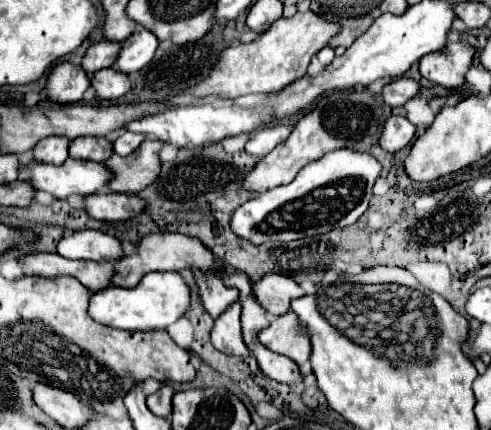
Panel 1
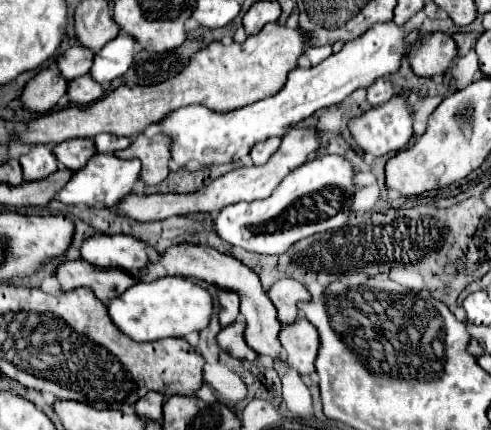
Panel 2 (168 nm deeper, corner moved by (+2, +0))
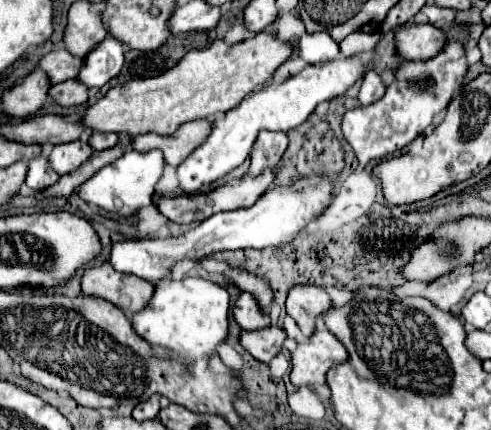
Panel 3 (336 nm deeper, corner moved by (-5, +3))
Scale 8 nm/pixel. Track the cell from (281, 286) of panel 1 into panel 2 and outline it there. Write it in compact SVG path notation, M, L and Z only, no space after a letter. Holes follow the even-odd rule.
M287 278L287 280L279 280L273 284L273 288L269 290L269 298L279 312L279 322L285 326L297 320L297 312L299 312L297 304L309 302L311 294L301 282Z

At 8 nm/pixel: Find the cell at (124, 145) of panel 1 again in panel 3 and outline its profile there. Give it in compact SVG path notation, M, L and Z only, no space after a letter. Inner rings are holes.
M92 133L88 143L92 145L92 149L100 151L100 149L110 149L118 143L118 135L116 133Z

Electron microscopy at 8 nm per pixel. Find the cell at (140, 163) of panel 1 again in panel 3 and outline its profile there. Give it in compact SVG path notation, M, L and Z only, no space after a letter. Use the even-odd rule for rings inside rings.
M188 121L178 127L176 133L172 135L156 135L156 133L146 133L138 135L132 139L132 149L146 153L152 149L160 149L164 153L164 163L178 167L190 153L204 135L208 135L208 123L210 121Z

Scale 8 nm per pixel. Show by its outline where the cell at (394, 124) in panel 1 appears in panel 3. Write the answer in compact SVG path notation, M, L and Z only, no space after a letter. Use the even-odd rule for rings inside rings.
M446 43L444 51L434 59L424 63L404 61L396 71L396 81L388 85L386 95L380 101L350 109L342 119L342 131L344 139L352 145L360 167L364 167L370 159L382 159L406 147L418 135L422 135L434 117L446 109L458 87L458 81L464 79L466 69L464 47L460 43Z

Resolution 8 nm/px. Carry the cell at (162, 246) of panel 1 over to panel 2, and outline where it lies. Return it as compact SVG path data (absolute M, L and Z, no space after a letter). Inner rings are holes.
M181 244L169 248L165 254L161 254L159 262L151 262L145 268L145 276L141 280L151 282L161 276L183 276L183 278L195 278L195 280L205 280L209 284L215 284L223 290L237 292L241 298L241 314L245 316L247 330L245 330L245 340L247 344L257 350L257 354L267 354L271 358L281 358L281 342L279 342L279 332L281 332L281 322L277 320L277 310L265 290L261 288L259 276L247 268L243 262L239 262L233 256L225 256L217 250L211 250L209 246L193 246L193 244Z

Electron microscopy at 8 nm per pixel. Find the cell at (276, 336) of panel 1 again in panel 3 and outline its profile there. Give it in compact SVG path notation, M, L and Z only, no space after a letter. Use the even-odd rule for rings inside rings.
M318 319L316 331L308 343L298 343L292 351L290 381L296 387L314 387L326 381L326 373L334 363L342 363L348 357L344 345L324 327Z

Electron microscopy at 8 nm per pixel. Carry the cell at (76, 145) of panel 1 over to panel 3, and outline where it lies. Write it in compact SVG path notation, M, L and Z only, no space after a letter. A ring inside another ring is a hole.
M76 139L72 143L56 145L50 153L50 165L58 175L72 173L76 167L80 167L88 157L92 155L92 147L86 139Z

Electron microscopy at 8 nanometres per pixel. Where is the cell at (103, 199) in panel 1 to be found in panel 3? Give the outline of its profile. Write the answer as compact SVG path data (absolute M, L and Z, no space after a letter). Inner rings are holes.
M270 167L266 171L262 171L260 175L244 175L236 185L232 183L226 183L214 191L208 191L208 193L194 193L194 195L178 195L178 197L160 197L156 201L158 205L158 211L174 221L174 223L192 223L192 221L204 221L208 217L212 217L214 213L220 213L220 211L230 211L230 209L238 209L238 207L248 207L248 205L254 205L260 195L264 195L264 191L272 185L272 181L276 179L278 175L278 167Z

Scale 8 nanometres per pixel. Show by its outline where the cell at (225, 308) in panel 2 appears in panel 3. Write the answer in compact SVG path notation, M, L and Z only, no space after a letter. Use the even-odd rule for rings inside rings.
M240 293L240 297L234 303L232 313L234 313L236 323L244 331L252 331L252 329L260 329L260 327L268 327L270 325L270 317L262 315L258 303L254 301L254 297L250 293Z

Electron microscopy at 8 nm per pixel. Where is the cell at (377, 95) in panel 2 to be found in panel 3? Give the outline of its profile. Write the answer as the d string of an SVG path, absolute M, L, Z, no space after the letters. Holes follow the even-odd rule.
M368 71L368 75L364 75L364 79L362 79L358 101L362 105L370 105L370 103L382 99L384 93L386 93L386 85L380 79L380 75L376 71Z

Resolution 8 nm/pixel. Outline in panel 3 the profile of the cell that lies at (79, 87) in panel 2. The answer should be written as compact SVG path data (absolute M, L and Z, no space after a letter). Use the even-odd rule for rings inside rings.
M70 79L70 81L64 81L64 83L52 85L50 97L58 105L66 105L66 107L82 105L82 103L88 101L88 87L78 79Z

